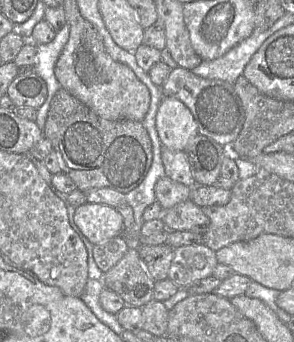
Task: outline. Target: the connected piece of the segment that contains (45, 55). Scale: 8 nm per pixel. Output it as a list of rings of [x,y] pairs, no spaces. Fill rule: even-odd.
[[[66,23],[64,27],[56,33],[55,38],[51,42],[36,44],[37,52],[34,62],[34,72],[39,75],[47,85],[47,98],[43,105],[37,109],[36,123],[42,130],[46,124],[52,98],[61,88],[55,76],[55,65],[63,48],[68,42],[69,33],[70,25]]]

